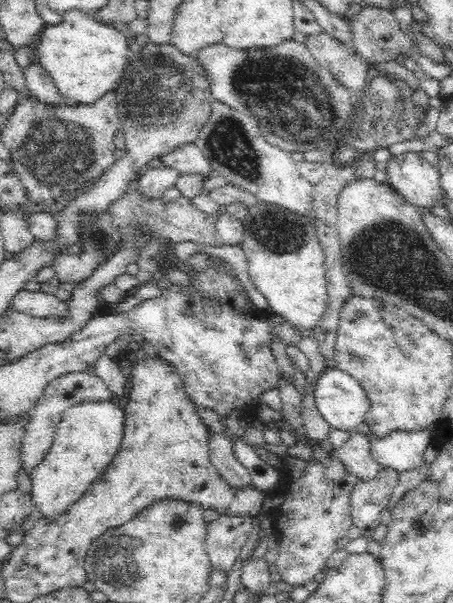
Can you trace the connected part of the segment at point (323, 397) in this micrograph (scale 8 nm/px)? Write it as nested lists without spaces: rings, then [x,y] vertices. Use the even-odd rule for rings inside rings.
[[[336,367],[325,369],[313,393],[321,417],[332,428],[351,433],[365,421],[371,405],[357,379]]]

